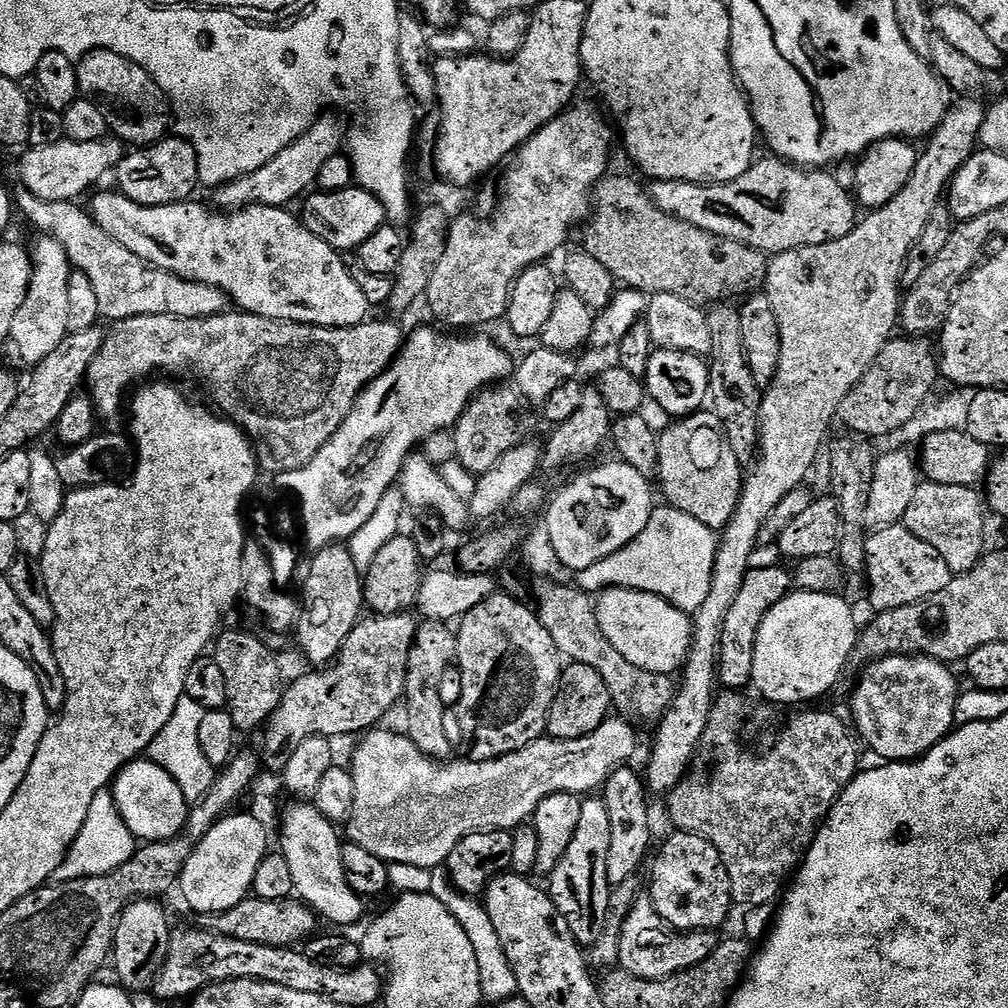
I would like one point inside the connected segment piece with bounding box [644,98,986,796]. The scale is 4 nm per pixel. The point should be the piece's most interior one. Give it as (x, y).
(854, 284)

